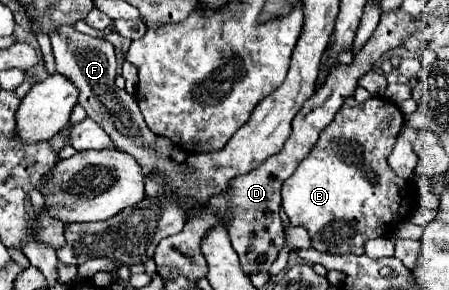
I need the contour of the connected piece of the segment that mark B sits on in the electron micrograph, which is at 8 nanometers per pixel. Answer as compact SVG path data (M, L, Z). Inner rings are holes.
M349 97L337 117L323 129L311 153L283 183L283 209L293 225L305 227L309 231L317 251L361 255L365 241L389 235L401 221L409 217L409 183L397 177L387 165L387 157L403 125L405 117L395 103L381 97L371 97L359 103Z

